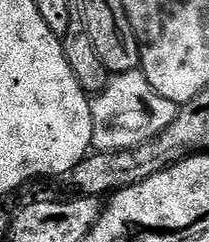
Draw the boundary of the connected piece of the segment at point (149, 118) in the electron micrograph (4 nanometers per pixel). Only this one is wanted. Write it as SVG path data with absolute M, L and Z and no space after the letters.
M138 69L127 73L115 73L111 76L104 91L93 94L92 146L100 153L119 153L125 149L134 149L151 141L160 131L164 131L176 119L179 106L173 105L164 95L160 95L148 83L148 79Z

